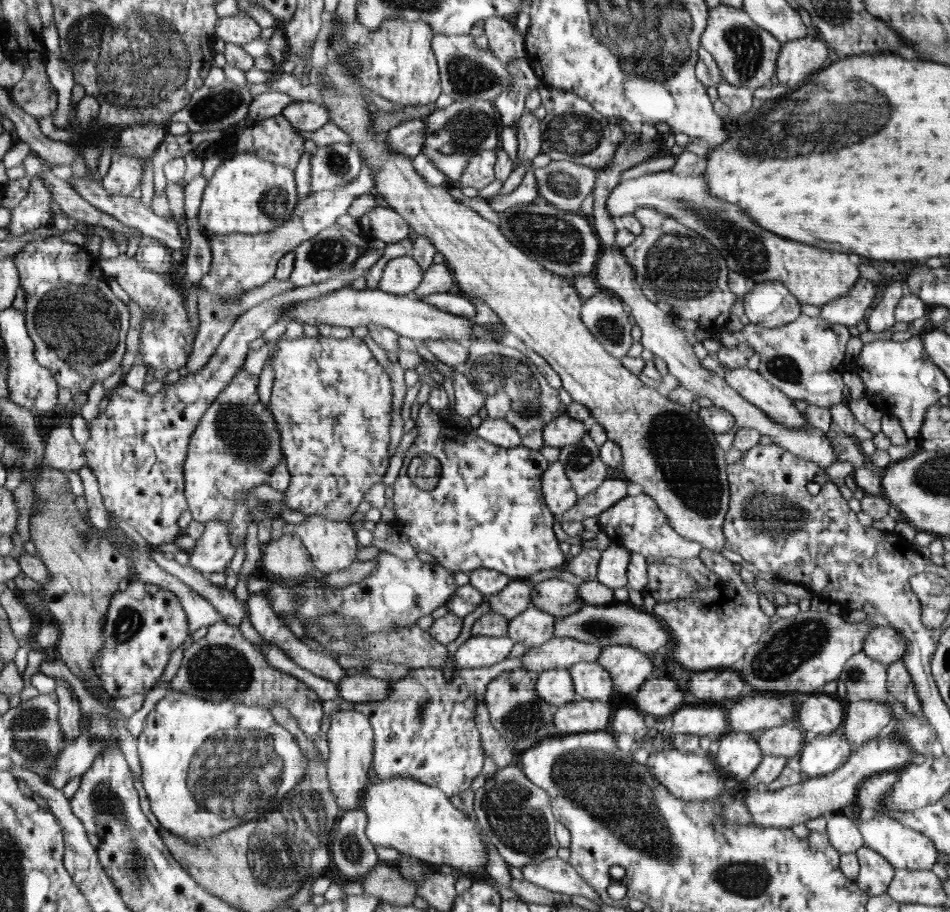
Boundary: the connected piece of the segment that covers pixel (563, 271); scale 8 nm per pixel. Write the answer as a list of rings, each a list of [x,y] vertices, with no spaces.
[[[540,196],[523,206],[507,208],[498,216],[503,235],[550,272],[566,277],[571,282],[578,276],[594,273],[601,244],[583,214],[560,210]]]

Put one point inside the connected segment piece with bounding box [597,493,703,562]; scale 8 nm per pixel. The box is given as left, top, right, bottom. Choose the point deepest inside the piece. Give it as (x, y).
(636, 523)

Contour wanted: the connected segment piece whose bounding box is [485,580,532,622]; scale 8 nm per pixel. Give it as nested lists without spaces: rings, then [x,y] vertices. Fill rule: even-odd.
[[[512,580],[496,595],[485,597],[490,604],[491,612],[498,612],[508,618],[519,615],[530,606],[530,588],[525,580]]]

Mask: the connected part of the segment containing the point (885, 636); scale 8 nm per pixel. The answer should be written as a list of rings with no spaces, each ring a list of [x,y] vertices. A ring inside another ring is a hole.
[[[878,626],[867,633],[861,651],[876,662],[889,665],[902,659],[906,649],[902,636],[896,630]]]

